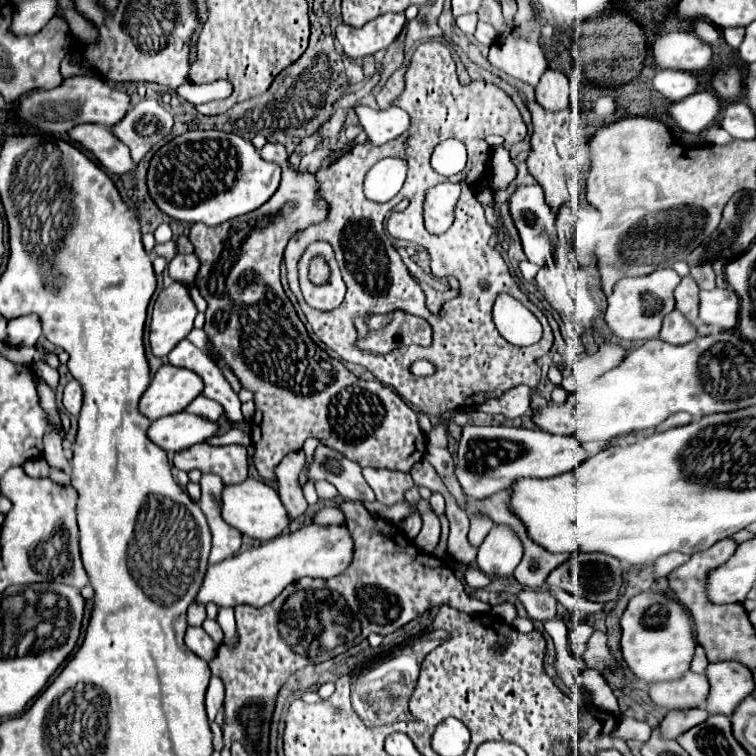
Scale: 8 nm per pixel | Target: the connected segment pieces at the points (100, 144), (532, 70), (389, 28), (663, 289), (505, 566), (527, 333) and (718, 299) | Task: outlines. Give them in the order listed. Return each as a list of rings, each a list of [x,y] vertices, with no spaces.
[[[81,124],[69,132],[73,142],[79,142],[89,152],[97,156],[97,160],[113,174],[135,174],[137,164],[129,156],[129,148],[113,136],[111,130],[99,124]]]
[[[509,36],[509,40],[497,40],[495,44],[491,44],[487,60],[491,62],[491,66],[531,84],[533,88],[547,70],[547,60],[541,46],[535,40],[527,38]]]
[[[383,14],[361,28],[339,24],[335,28],[335,36],[349,58],[363,58],[375,54],[377,50],[389,48],[401,34],[405,22],[405,14]]]
[[[655,270],[641,278],[623,278],[607,296],[607,310],[605,310],[605,322],[609,330],[619,336],[621,340],[647,340],[657,338],[661,330],[661,322],[665,314],[669,314],[675,308],[673,290],[681,282],[679,274],[675,270]]]
[[[495,524],[479,546],[477,566],[487,576],[511,576],[523,556],[523,544],[511,526]]]
[[[501,294],[493,306],[493,320],[499,334],[515,346],[531,346],[541,338],[539,320],[515,298]]]
[[[715,288],[699,294],[699,318],[717,330],[731,330],[737,326],[739,298],[731,288]]]

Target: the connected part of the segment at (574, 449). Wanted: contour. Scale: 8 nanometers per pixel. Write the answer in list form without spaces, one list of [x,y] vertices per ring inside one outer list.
[[[465,426],[459,440],[455,478],[469,498],[485,500],[513,488],[521,478],[553,478],[573,470],[583,460],[585,450],[573,436],[507,426]]]

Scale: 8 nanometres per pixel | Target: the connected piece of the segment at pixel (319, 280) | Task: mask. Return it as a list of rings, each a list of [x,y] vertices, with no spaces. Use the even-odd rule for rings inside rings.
[[[315,256],[315,258],[309,262],[309,280],[311,280],[313,284],[321,286],[321,284],[327,284],[329,276],[331,276],[331,268],[329,268],[329,264],[325,262],[325,258]]]

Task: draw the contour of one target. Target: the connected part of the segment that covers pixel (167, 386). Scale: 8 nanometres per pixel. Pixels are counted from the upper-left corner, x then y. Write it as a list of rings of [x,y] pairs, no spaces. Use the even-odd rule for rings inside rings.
[[[165,364],[157,370],[151,386],[145,390],[139,410],[149,420],[185,410],[203,392],[203,380],[189,368]]]

